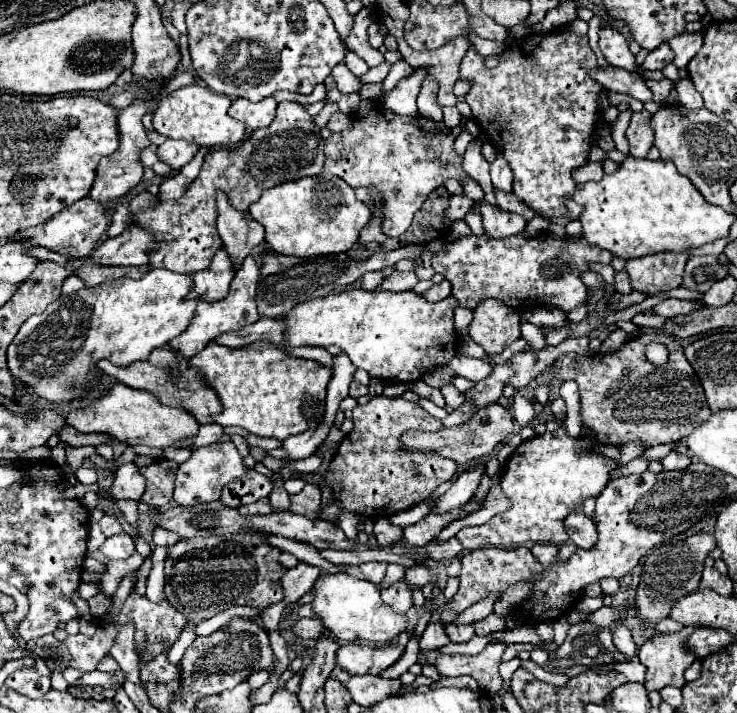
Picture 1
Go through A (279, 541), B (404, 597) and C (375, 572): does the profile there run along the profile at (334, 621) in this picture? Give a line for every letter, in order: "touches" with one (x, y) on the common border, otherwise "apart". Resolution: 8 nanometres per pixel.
A: touches (332, 574)
B: touches (388, 605)
C: touches (371, 581)

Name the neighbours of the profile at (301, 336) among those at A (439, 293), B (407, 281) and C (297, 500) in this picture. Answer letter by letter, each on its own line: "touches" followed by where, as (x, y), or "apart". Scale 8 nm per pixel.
A: touches (434, 301)
B: touches (393, 292)
C: apart

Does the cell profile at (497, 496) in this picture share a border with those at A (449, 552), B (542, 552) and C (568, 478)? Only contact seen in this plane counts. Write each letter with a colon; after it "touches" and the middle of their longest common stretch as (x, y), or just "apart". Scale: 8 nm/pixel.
A: touches (446, 540)
B: apart
C: touches (495, 514)

